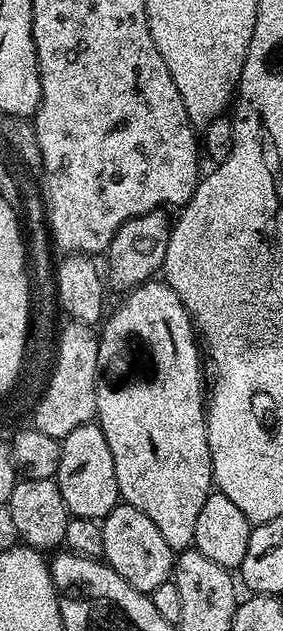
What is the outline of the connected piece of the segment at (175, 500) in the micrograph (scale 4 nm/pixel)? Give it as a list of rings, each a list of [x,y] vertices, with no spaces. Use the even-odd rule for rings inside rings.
[[[151,278],[144,284],[139,284],[138,287],[129,289],[125,293],[126,296],[122,300],[122,305],[115,310],[114,313],[105,317],[104,323],[100,328],[100,335],[98,338],[98,385],[96,386],[96,422],[104,430],[104,438],[108,438],[108,450],[112,450],[112,458],[116,466],[116,482],[118,483],[118,495],[125,503],[136,506],[136,510],[140,510],[140,514],[148,514],[148,518],[152,518],[152,523],[156,525],[156,530],[160,530],[160,534],[164,538],[164,542],[168,542],[168,546],[176,554],[191,547],[194,543],[194,535],[196,534],[196,522],[200,515],[200,510],[204,506],[204,502],[210,497],[212,485],[214,484],[214,471],[212,470],[212,458],[208,450],[208,430],[206,429],[206,406],[207,401],[204,399],[204,362],[198,358],[200,356],[200,346],[196,341],[196,325],[191,317],[189,310],[184,306],[184,302],[180,302],[180,298],[176,294],[176,290],[172,290],[166,285],[165,279]]]

